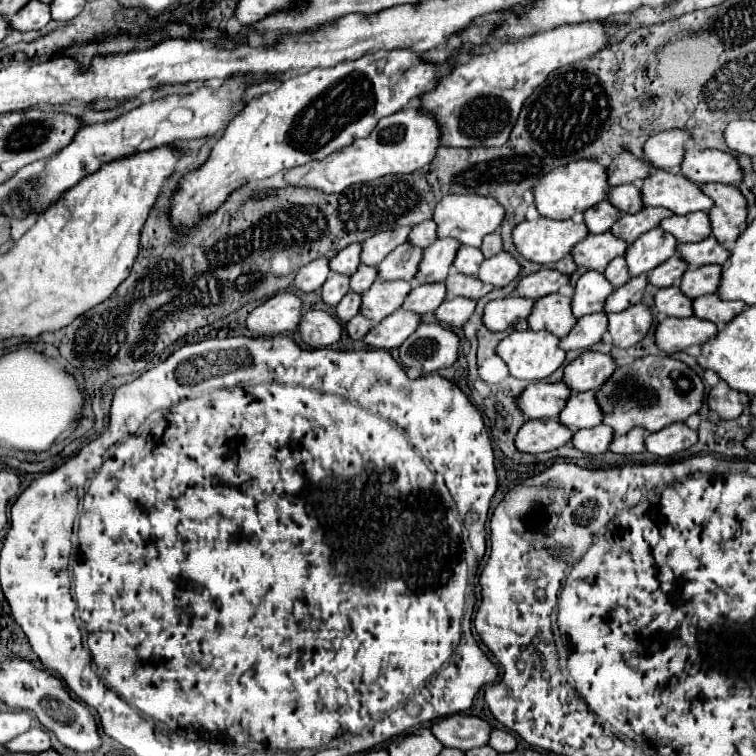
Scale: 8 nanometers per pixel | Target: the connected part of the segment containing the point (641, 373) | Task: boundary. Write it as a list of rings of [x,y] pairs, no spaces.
[[[648,355],[618,367],[596,391],[596,399],[604,411],[604,423],[614,429],[614,435],[626,435],[634,427],[644,427],[648,433],[654,433],[674,421],[686,421],[688,415],[698,413],[704,403],[704,383],[696,371],[682,361]]]

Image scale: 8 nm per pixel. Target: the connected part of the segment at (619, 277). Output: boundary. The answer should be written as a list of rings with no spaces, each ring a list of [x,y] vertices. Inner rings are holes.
[[[616,257],[608,263],[606,271],[604,271],[606,279],[614,285],[614,289],[622,287],[628,279],[630,279],[630,273],[628,273],[628,265],[626,265],[626,259],[624,257]]]

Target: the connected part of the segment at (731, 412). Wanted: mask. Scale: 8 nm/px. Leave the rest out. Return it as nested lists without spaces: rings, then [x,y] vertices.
[[[720,381],[708,395],[708,405],[712,411],[716,411],[722,419],[736,419],[744,407],[750,405],[750,395],[730,389],[726,381]]]

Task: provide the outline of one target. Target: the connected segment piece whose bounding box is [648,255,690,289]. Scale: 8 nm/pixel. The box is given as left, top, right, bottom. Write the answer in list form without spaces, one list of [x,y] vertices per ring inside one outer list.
[[[674,255],[674,257],[670,257],[668,261],[664,261],[662,265],[658,265],[652,273],[650,273],[650,277],[648,277],[648,281],[650,281],[650,285],[654,285],[654,287],[672,287],[672,285],[678,285],[678,281],[682,279],[682,273],[686,273],[686,269],[688,269],[690,265],[686,265],[686,261],[682,261],[682,257],[678,257],[678,255]]]

